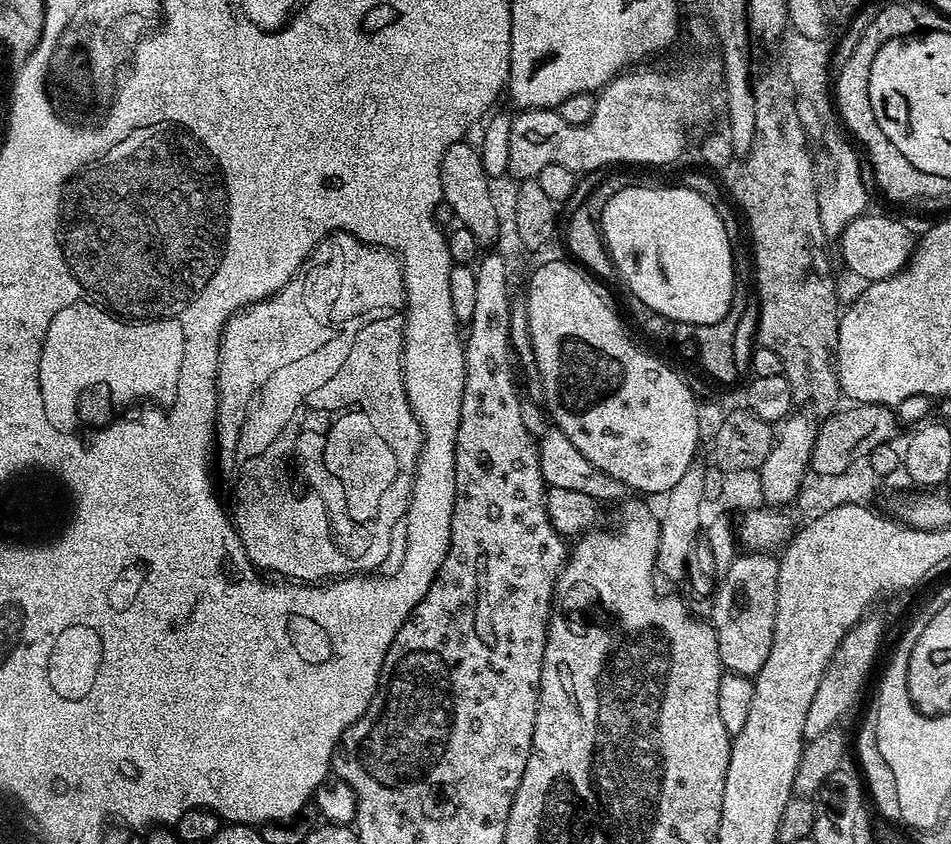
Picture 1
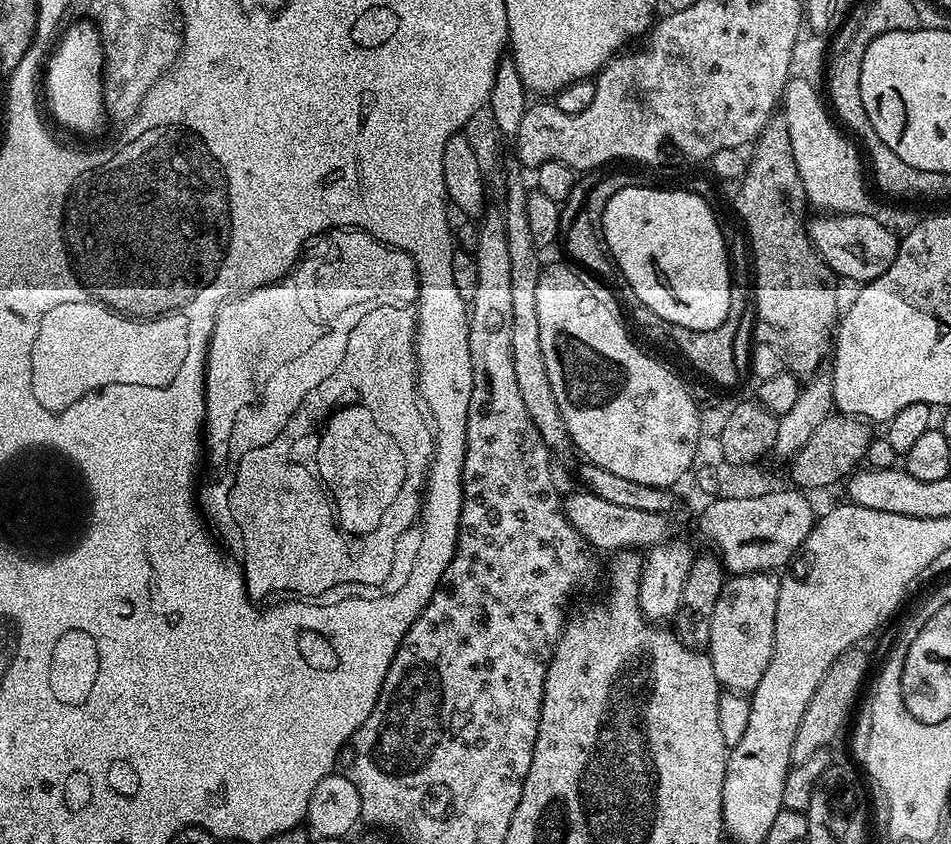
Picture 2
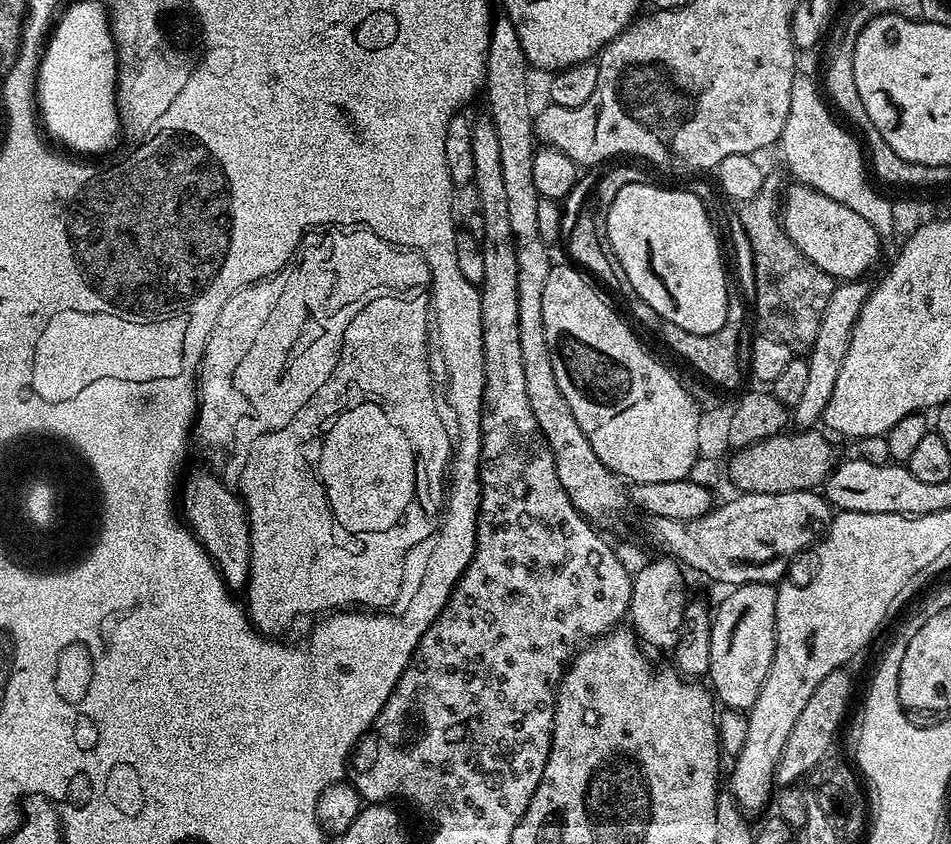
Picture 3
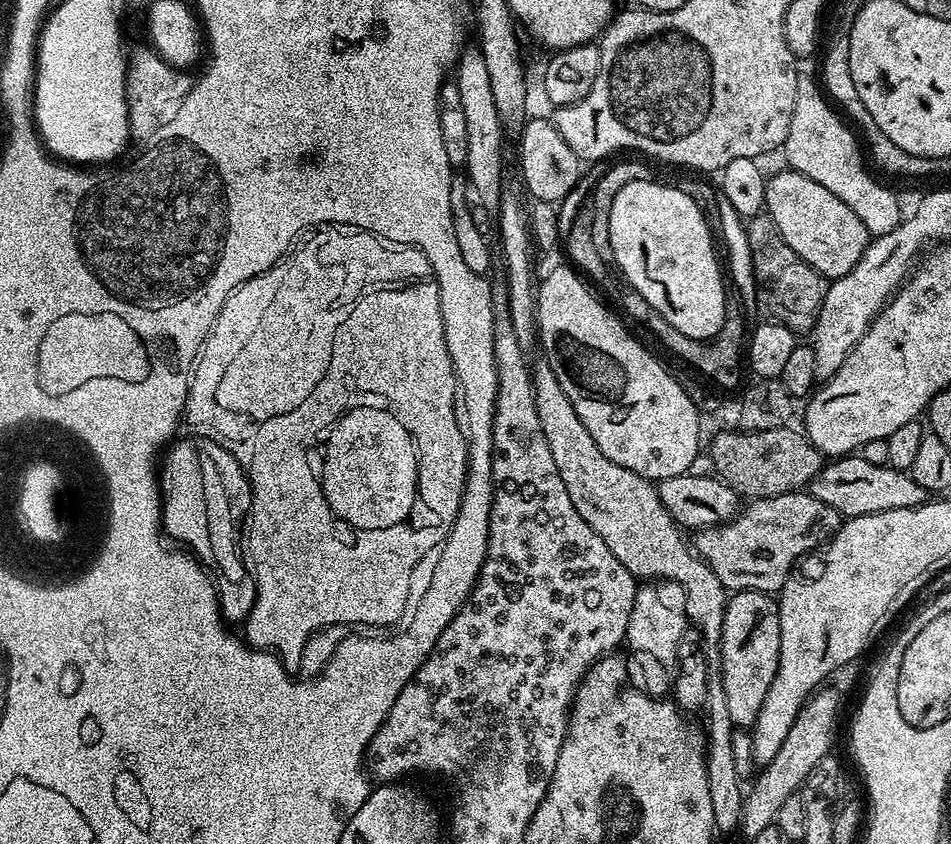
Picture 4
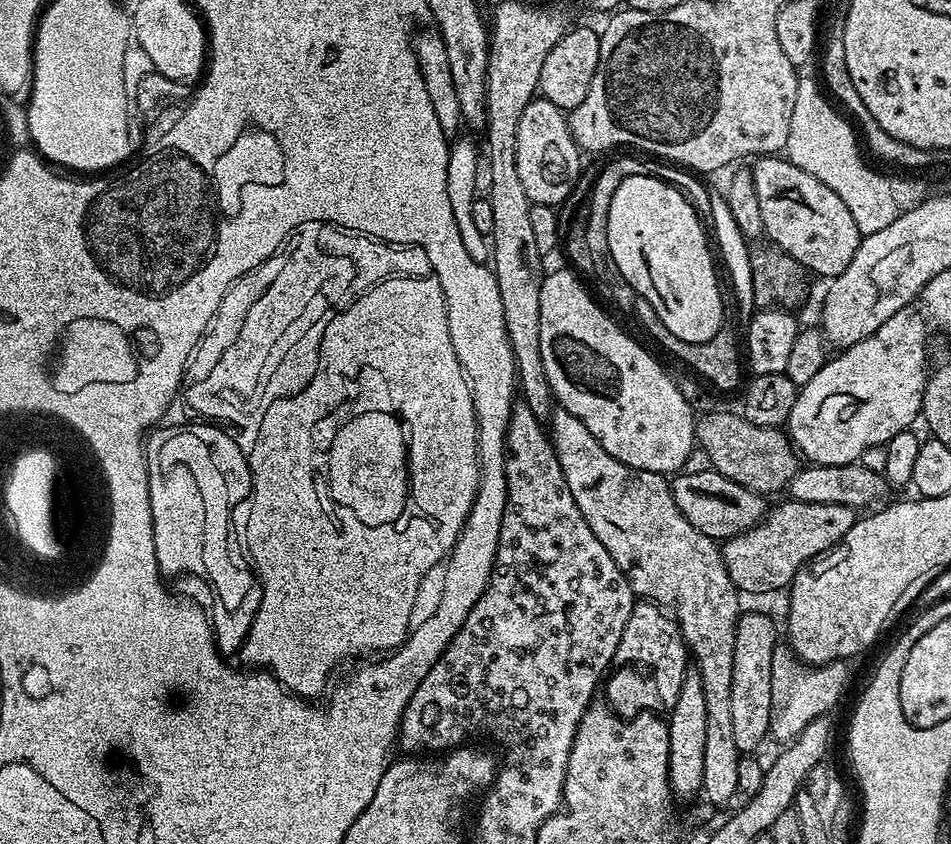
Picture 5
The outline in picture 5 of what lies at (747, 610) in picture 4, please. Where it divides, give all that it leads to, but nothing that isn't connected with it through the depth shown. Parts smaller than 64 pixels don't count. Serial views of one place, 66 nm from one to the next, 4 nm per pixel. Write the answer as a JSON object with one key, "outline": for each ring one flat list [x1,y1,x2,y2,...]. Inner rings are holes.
{"outline":[[745,611,736,624,734,638,734,674,730,685,730,707,732,710,732,733,734,742,742,754,756,754,769,739,772,730,772,667,774,650,778,647,776,624,764,612]]}

